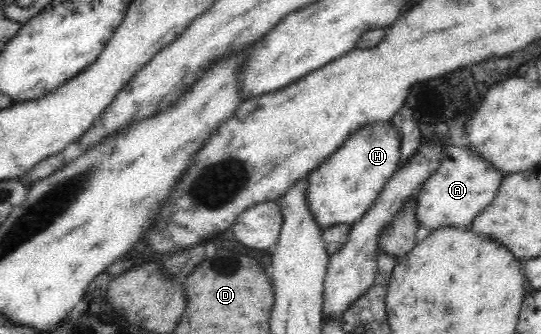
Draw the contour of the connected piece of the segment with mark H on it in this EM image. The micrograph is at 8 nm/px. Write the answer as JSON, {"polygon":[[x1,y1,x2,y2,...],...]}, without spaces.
{"polygon":[[392,119,357,127,332,155,308,174,306,201,318,227,327,230,337,224,352,225,359,221,399,167,400,153,401,127]]}

